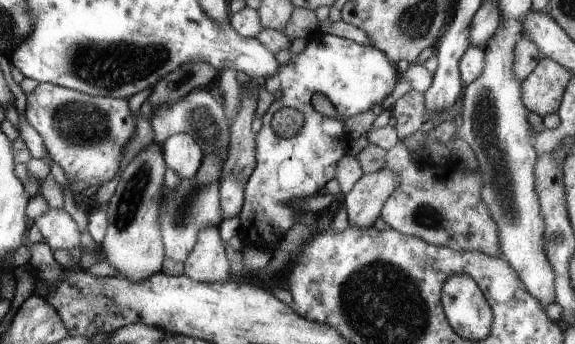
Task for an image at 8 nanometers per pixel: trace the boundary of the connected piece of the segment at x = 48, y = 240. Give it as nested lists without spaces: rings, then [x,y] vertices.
[[[50,208],[43,216],[33,220],[41,231],[43,242],[51,250],[77,248],[81,245],[81,233],[77,222],[65,210]]]

